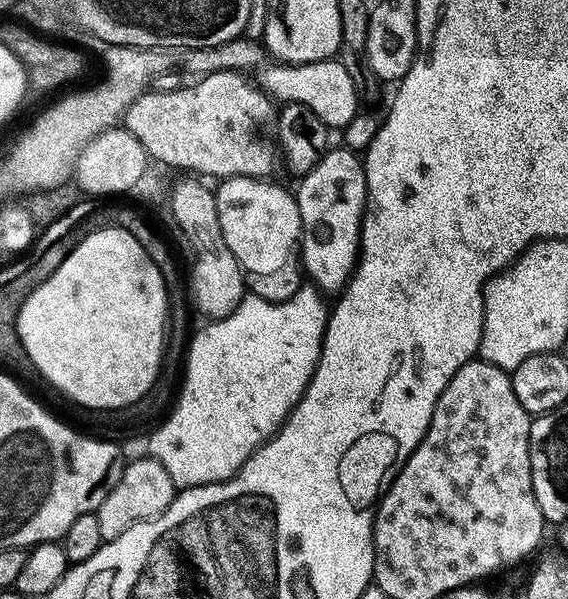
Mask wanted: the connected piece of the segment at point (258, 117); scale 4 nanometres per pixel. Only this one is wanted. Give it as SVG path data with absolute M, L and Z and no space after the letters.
M214 72L208 76L198 77L198 79L191 83L195 84L184 83L180 87L174 88L173 90L165 90L164 92L158 90L144 92L142 96L138 96L127 108L127 113L123 115L121 121L122 127L126 128L129 134L133 134L133 138L137 138L137 142L141 142L141 146L147 151L147 155L152 161L160 160L161 163L168 164L171 168L192 168L195 171L192 173L198 174L203 178L208 178L207 176L217 176L216 178L229 176L274 177L275 167L278 164L280 167L281 164L281 153L277 139L279 117L277 115L276 101L272 100L250 75L242 72Z

